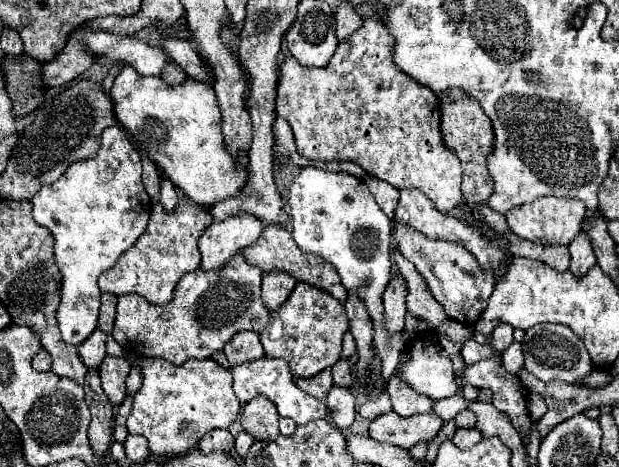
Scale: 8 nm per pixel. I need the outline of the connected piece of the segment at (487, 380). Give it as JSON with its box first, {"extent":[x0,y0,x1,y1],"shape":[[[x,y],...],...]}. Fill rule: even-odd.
{"extent":[462,324,530,446],"shape":[[[500,324],[498,326],[498,336],[494,336],[488,344],[490,344],[490,348],[494,350],[494,356],[492,358],[486,358],[486,360],[480,360],[480,362],[476,362],[476,364],[464,364],[464,370],[462,370],[462,380],[464,380],[464,384],[472,384],[472,386],[476,386],[476,388],[488,388],[488,390],[492,390],[492,394],[494,394],[494,406],[500,410],[500,412],[504,412],[504,414],[508,414],[510,416],[510,420],[512,420],[512,426],[518,430],[518,434],[522,436],[522,442],[528,446],[530,444],[530,416],[528,416],[528,408],[526,408],[526,404],[528,404],[528,400],[526,400],[526,392],[524,392],[524,386],[522,386],[522,382],[518,380],[518,376],[516,374],[508,374],[506,370],[504,370],[504,364],[502,364],[502,352],[514,342],[514,336],[512,336],[512,332],[514,332],[514,328],[512,326],[506,326],[506,324]]]}

